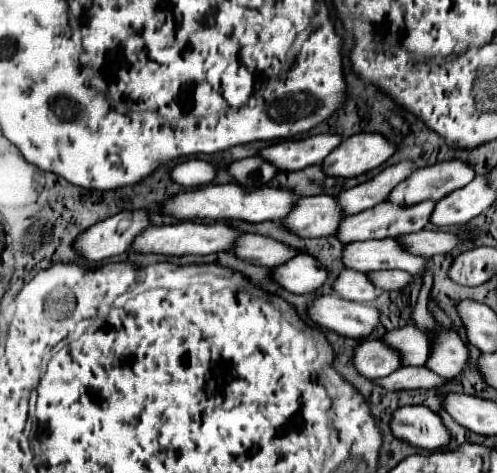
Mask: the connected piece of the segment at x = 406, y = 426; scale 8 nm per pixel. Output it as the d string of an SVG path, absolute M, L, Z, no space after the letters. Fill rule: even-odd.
M409 405L397 409L393 413L391 429L397 439L427 451L445 449L451 443L451 431L443 419L425 405Z

